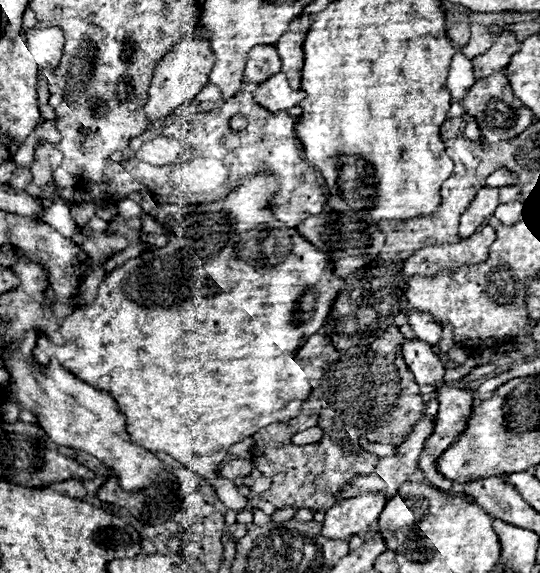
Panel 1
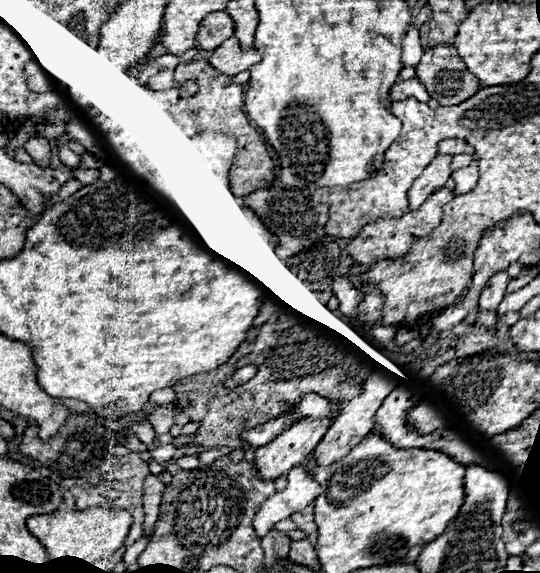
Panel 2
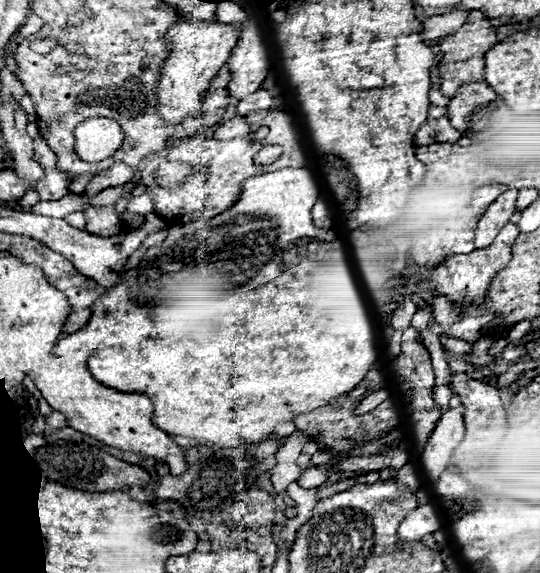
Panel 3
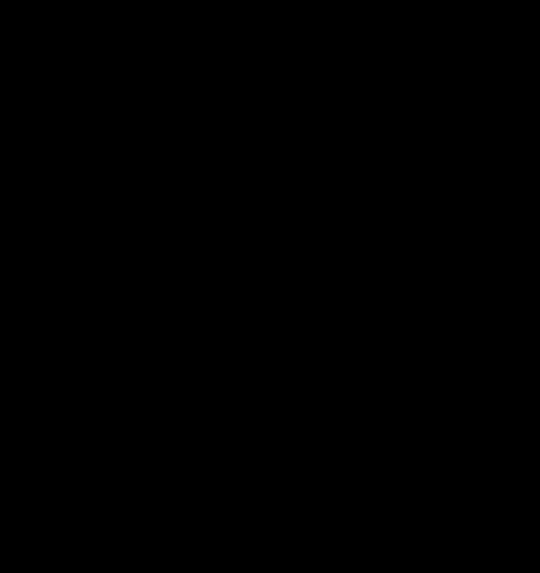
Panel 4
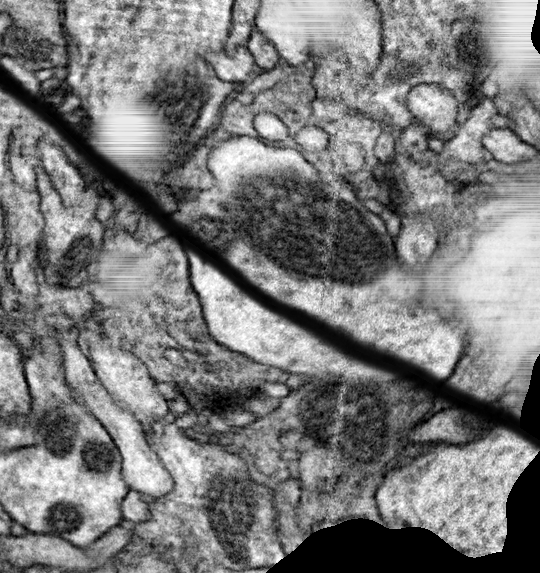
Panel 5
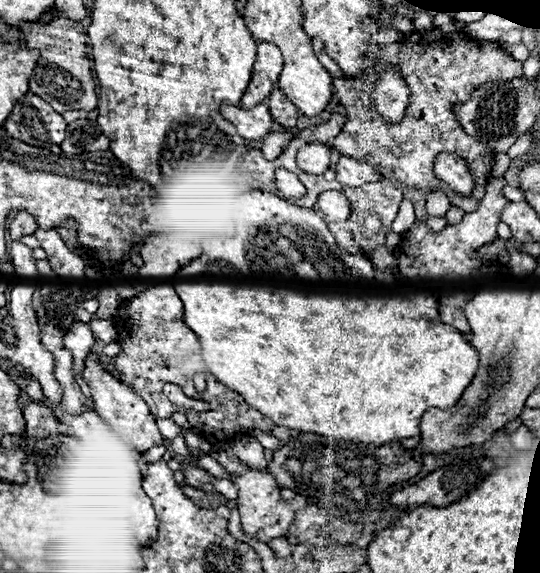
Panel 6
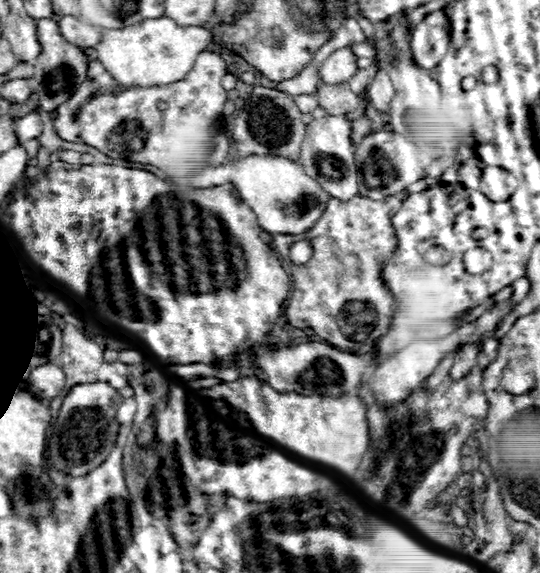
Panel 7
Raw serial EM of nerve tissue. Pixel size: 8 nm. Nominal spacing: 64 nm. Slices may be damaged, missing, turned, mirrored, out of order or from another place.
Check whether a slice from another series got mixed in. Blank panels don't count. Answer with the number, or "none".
7

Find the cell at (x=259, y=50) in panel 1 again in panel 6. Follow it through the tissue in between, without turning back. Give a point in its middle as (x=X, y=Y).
(x=283, y=112)

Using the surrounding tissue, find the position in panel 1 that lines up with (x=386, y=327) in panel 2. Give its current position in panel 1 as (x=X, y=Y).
(x=453, y=342)

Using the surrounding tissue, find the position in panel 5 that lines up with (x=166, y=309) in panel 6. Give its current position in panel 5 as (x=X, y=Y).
(x=171, y=267)

